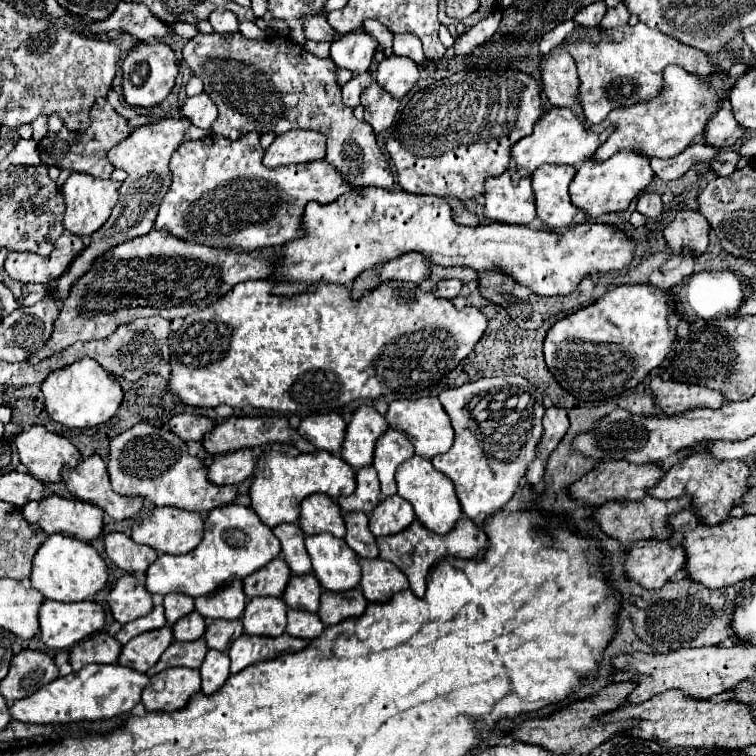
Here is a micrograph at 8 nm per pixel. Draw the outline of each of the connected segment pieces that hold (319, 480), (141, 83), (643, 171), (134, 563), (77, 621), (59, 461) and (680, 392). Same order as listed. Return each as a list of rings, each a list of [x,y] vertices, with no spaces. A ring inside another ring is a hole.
[[[272,444],[268,450],[262,450],[258,458],[258,466],[250,488],[250,506],[270,528],[284,522],[296,522],[300,516],[300,502],[314,492],[322,492],[332,498],[354,494],[354,474],[356,470],[348,462],[326,450],[304,454],[294,446]]]
[[[156,42],[156,44],[138,44],[134,46],[124,62],[122,62],[122,90],[124,90],[124,100],[130,106],[156,106],[160,104],[172,90],[174,80],[178,74],[178,66],[176,66],[176,56],[174,50],[164,44],[164,42]]]
[[[620,150],[604,162],[584,162],[578,166],[578,172],[570,184],[572,204],[586,212],[588,218],[600,218],[610,212],[622,212],[630,202],[650,184],[654,172],[646,156],[632,154],[630,150]]]
[[[112,532],[104,538],[108,558],[126,572],[144,572],[156,558],[158,552],[146,544],[134,544],[124,532]]]
[[[44,600],[40,608],[40,640],[48,648],[68,650],[82,638],[102,630],[106,614],[100,604],[84,602],[54,602]]]
[[[32,426],[30,430],[24,430],[22,434],[18,434],[14,438],[14,444],[16,444],[16,450],[18,450],[18,456],[20,456],[20,462],[28,468],[28,472],[32,476],[36,476],[38,480],[42,482],[62,482],[62,476],[60,476],[60,470],[64,464],[70,464],[72,468],[82,460],[78,448],[64,436],[58,436],[54,432],[48,432],[44,426]]]
[[[660,376],[650,378],[652,394],[662,408],[664,414],[676,416],[694,408],[720,408],[724,404],[722,394],[696,386],[696,384],[680,384],[674,380],[662,380]]]

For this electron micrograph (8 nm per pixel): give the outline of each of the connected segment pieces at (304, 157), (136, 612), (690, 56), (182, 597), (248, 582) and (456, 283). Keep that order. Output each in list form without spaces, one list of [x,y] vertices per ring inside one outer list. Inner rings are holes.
[[[290,130],[270,144],[264,154],[264,166],[278,168],[286,164],[310,164],[326,154],[326,138],[314,130]]]
[[[126,574],[122,576],[116,586],[112,588],[112,592],[106,596],[110,610],[114,614],[114,618],[120,624],[128,624],[140,616],[146,616],[154,602],[152,602],[152,594],[146,590],[144,584],[140,584],[134,576]]]
[[[638,22],[636,26],[622,26],[612,30],[598,28],[584,42],[568,46],[568,52],[574,56],[578,66],[580,102],[590,124],[602,122],[614,108],[644,102],[646,98],[654,98],[654,94],[660,94],[662,70],[668,64],[678,64],[698,78],[706,78],[708,74],[716,72],[716,62],[708,54],[686,46],[676,38],[662,34],[660,30],[652,30],[642,22]]]
[[[166,594],[164,596],[164,608],[166,608],[166,620],[172,626],[182,616],[186,616],[194,610],[194,598],[190,598],[186,594]]]
[[[274,558],[258,572],[250,574],[244,580],[244,594],[248,598],[254,596],[282,596],[292,572],[286,566],[284,558]]]
[[[442,280],[436,284],[436,296],[440,298],[454,298],[458,296],[463,283],[460,280]]]

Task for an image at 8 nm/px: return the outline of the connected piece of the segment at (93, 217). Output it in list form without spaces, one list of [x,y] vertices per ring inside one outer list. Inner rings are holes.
[[[72,172],[70,178],[66,180],[66,184],[62,186],[62,194],[66,200],[66,212],[64,212],[64,228],[70,234],[76,236],[90,236],[94,234],[110,216],[116,200],[118,200],[118,188],[120,182],[114,180],[102,180],[102,178],[94,178],[90,174],[80,174],[80,172]]]

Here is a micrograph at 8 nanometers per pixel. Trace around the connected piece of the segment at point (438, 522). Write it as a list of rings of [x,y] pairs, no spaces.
[[[412,456],[408,458],[396,472],[396,482],[398,482],[398,494],[406,498],[414,512],[416,518],[432,532],[436,534],[448,534],[454,524],[464,516],[462,506],[458,506],[458,496],[454,494],[454,484],[446,474],[438,474],[438,470],[432,468],[432,462],[422,456]]]

